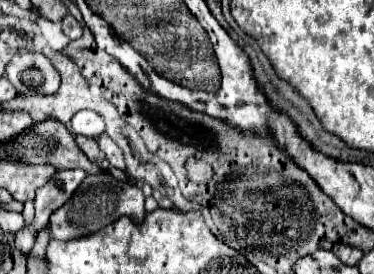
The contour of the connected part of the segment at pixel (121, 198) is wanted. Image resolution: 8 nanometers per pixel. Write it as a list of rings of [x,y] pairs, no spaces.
[[[102,171],[98,175],[86,175],[86,179],[78,187],[74,199],[70,197],[70,201],[66,201],[66,205],[62,205],[60,209],[56,209],[50,215],[48,231],[50,231],[52,239],[70,241],[70,239],[78,239],[82,235],[100,231],[106,227],[106,223],[114,223],[120,217],[130,217],[130,219],[134,219],[134,223],[140,223],[144,219],[144,215],[146,215],[146,211],[144,211],[142,189],[138,185],[134,185],[132,181],[118,181],[112,175],[108,175],[106,171]]]

